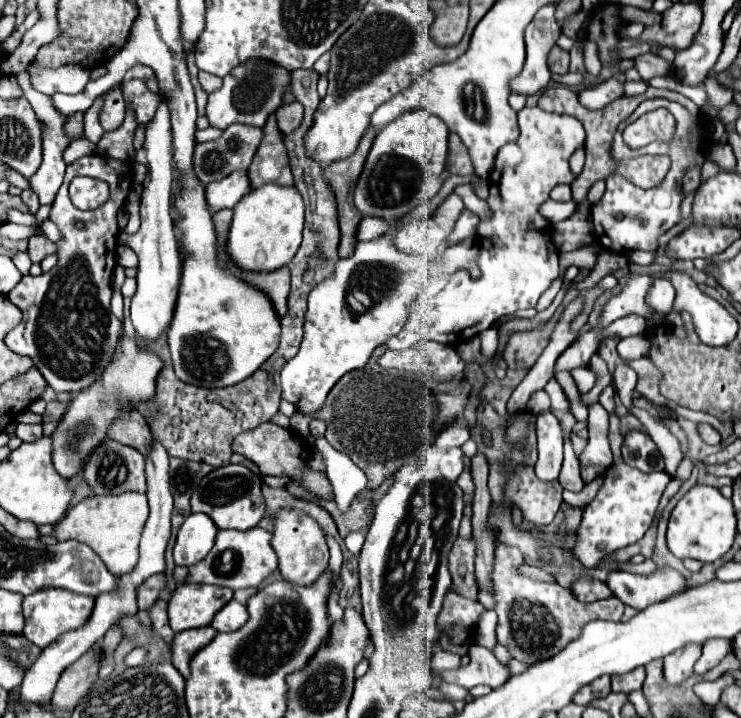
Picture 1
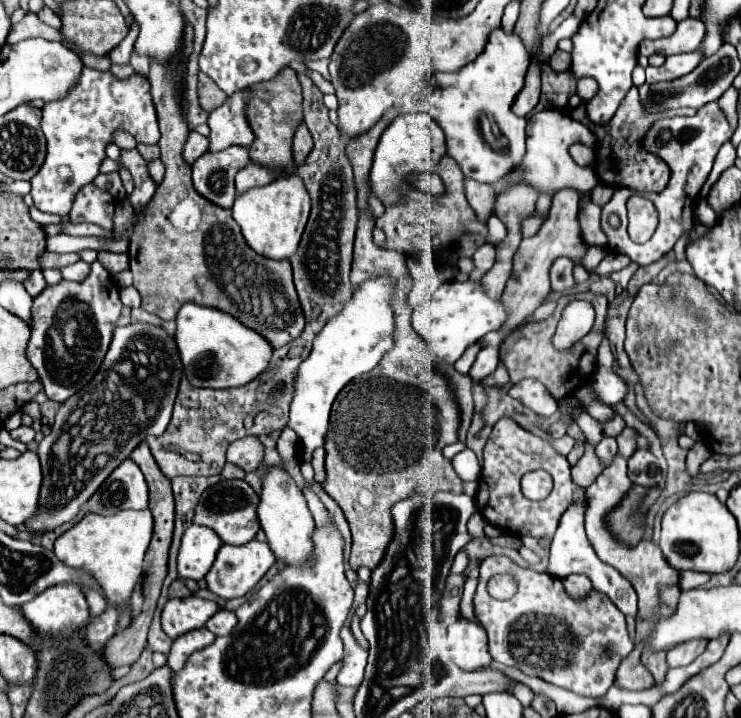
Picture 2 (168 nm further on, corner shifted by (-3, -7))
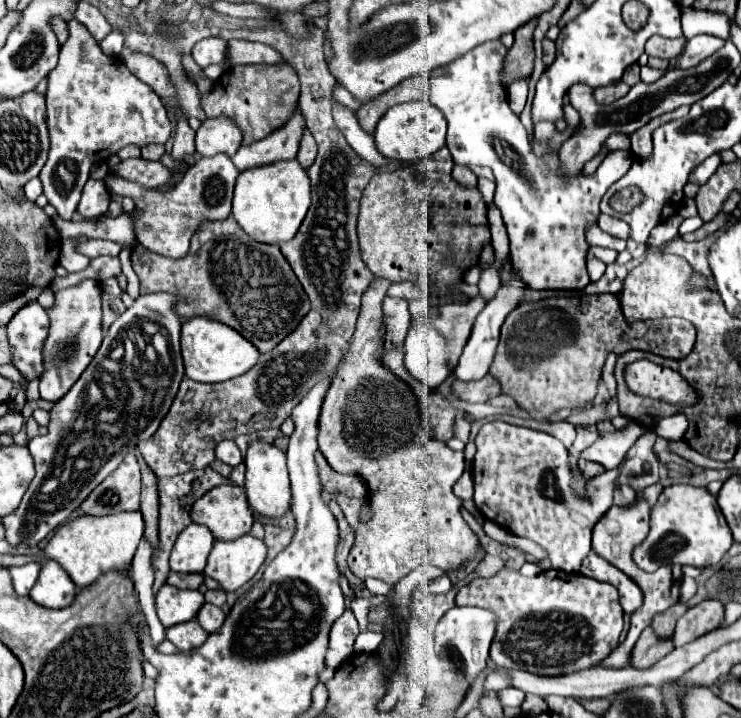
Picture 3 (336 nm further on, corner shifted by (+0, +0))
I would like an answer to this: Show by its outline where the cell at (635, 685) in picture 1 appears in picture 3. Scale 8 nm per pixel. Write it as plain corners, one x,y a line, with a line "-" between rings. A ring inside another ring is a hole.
645,628
631,652
631,668
649,668
673,650
671,640
657,640
651,628

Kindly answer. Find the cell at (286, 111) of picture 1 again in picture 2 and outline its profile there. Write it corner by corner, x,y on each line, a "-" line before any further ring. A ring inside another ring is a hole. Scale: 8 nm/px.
302,123
294,135
294,165
298,167
300,163
304,163
304,159
308,157
310,149
312,149
312,137
310,137
310,131
308,127

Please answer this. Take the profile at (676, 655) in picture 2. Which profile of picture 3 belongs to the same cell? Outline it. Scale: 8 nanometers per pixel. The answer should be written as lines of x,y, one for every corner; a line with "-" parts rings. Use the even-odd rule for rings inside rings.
719,600
699,602
677,620
673,646
679,648
683,644
689,644
691,640
697,640
699,636
705,636
707,632
715,630
721,620
723,620
723,604

